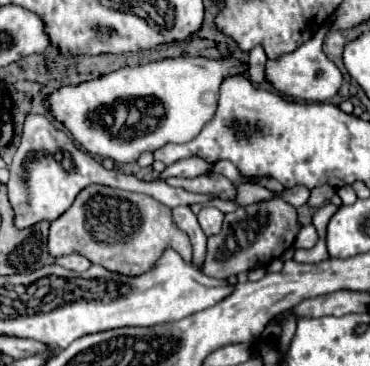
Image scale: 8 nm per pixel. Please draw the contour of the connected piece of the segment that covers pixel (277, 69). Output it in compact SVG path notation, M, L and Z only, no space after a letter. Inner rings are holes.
M325 23L307 43L303 43L297 51L281 55L279 59L267 61L267 79L273 83L273 87L293 99L303 99L303 101L317 101L317 103L327 103L333 95L337 95L341 87L341 71L335 67L333 61L329 61L321 49L323 37L329 33L331 23Z

